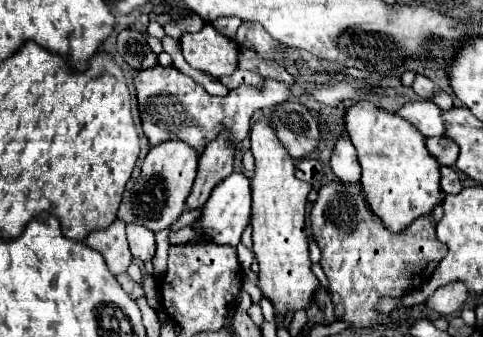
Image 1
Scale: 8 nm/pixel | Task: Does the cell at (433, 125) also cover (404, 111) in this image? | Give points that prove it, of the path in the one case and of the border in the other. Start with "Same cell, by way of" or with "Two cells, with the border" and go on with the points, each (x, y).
Same cell, by way of (422, 112)

